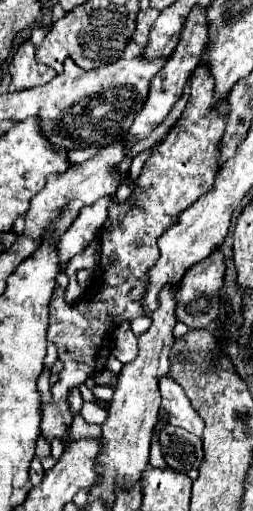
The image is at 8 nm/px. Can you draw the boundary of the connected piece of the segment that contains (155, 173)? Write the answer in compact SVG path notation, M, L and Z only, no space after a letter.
M199 64L197 70L191 76L191 94L187 100L187 108L183 116L177 122L179 132L177 134L167 134L167 138L153 148L153 154L147 158L141 174L135 180L135 188L125 204L113 202L109 206L109 220L103 222L101 232L99 232L99 248L101 248L101 258L99 264L93 272L93 282L89 288L83 292L83 296L75 304L65 302L65 290L61 286L55 288L53 302L51 302L51 322L49 322L49 332L47 340L57 346L59 360L63 362L63 372L59 374L59 382L51 386L53 392L53 402L43 404L43 420L41 420L41 434L51 442L53 438L61 438L65 430L71 426L71 412L67 404L67 392L73 386L79 386L87 380L87 376L97 374L99 370L105 368L107 358L111 354L111 342L113 342L113 332L115 328L125 322L133 320L137 316L145 316L141 310L141 296L147 286L147 270L157 262L159 250L157 250L157 238L177 222L179 214L193 206L201 194L205 194L213 186L213 178L219 170L217 166L217 144L225 132L225 122L227 122L227 100L223 100L215 110L209 110L213 104L213 78L207 70L205 64Z

